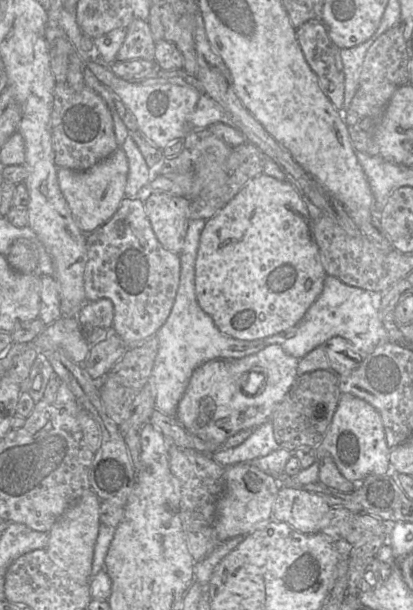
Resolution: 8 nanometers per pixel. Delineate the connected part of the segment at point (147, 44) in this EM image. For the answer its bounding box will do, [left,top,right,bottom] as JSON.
[116,18,155,61]

